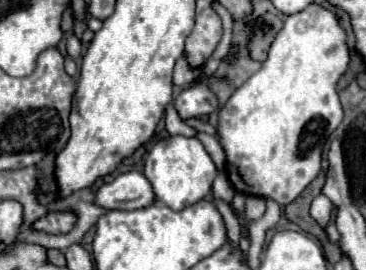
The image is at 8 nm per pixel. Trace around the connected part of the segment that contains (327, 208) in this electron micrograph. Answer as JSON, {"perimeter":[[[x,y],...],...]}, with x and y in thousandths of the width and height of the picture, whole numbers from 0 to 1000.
{"perimeter":[[[866,722],[850,752],[850,804],[877,833],[888,841],[904,811],[904,774],[910,774],[910,752],[888,730],[888,722]]]}

